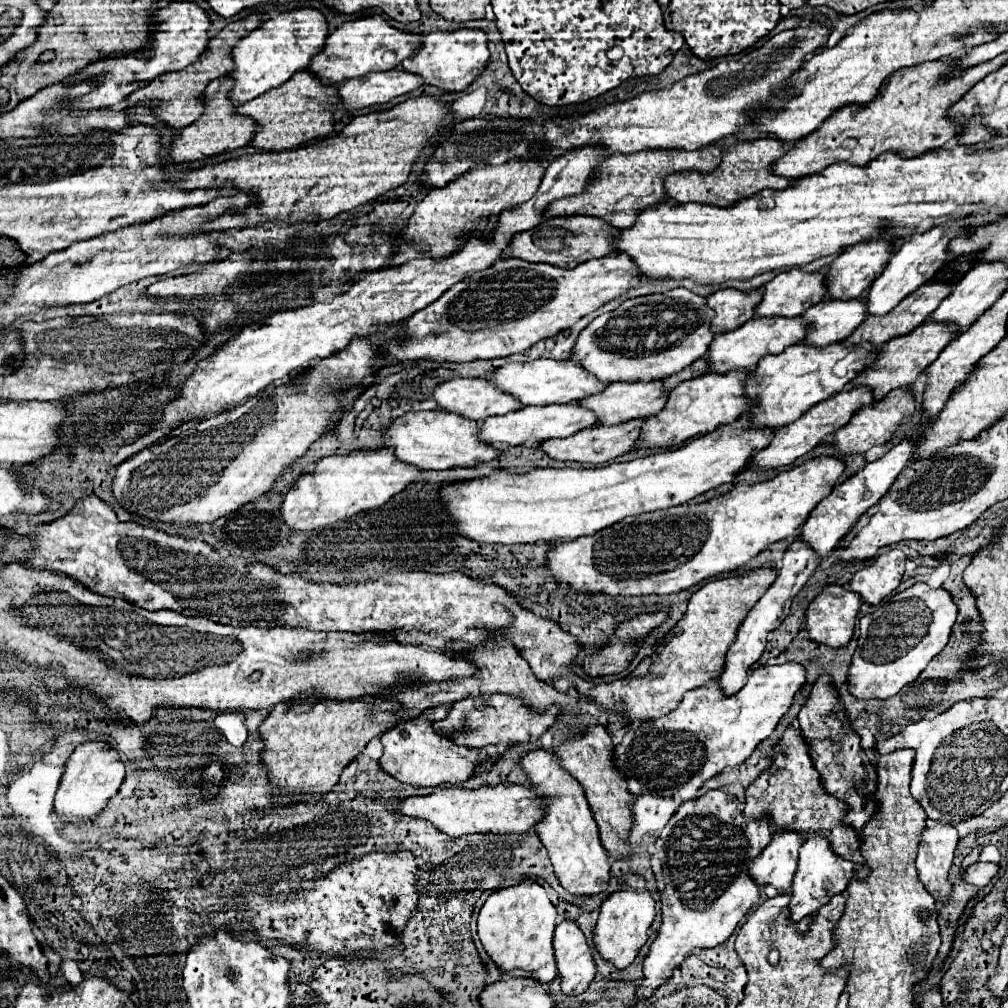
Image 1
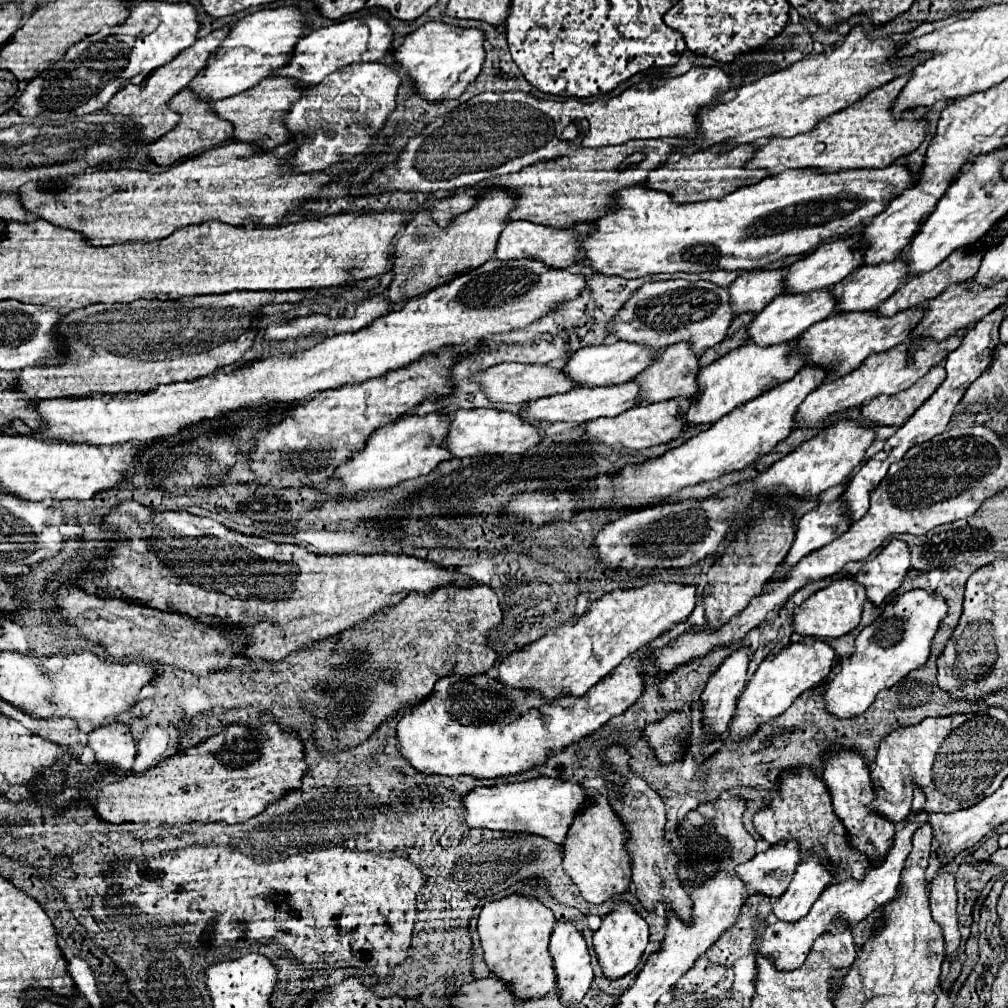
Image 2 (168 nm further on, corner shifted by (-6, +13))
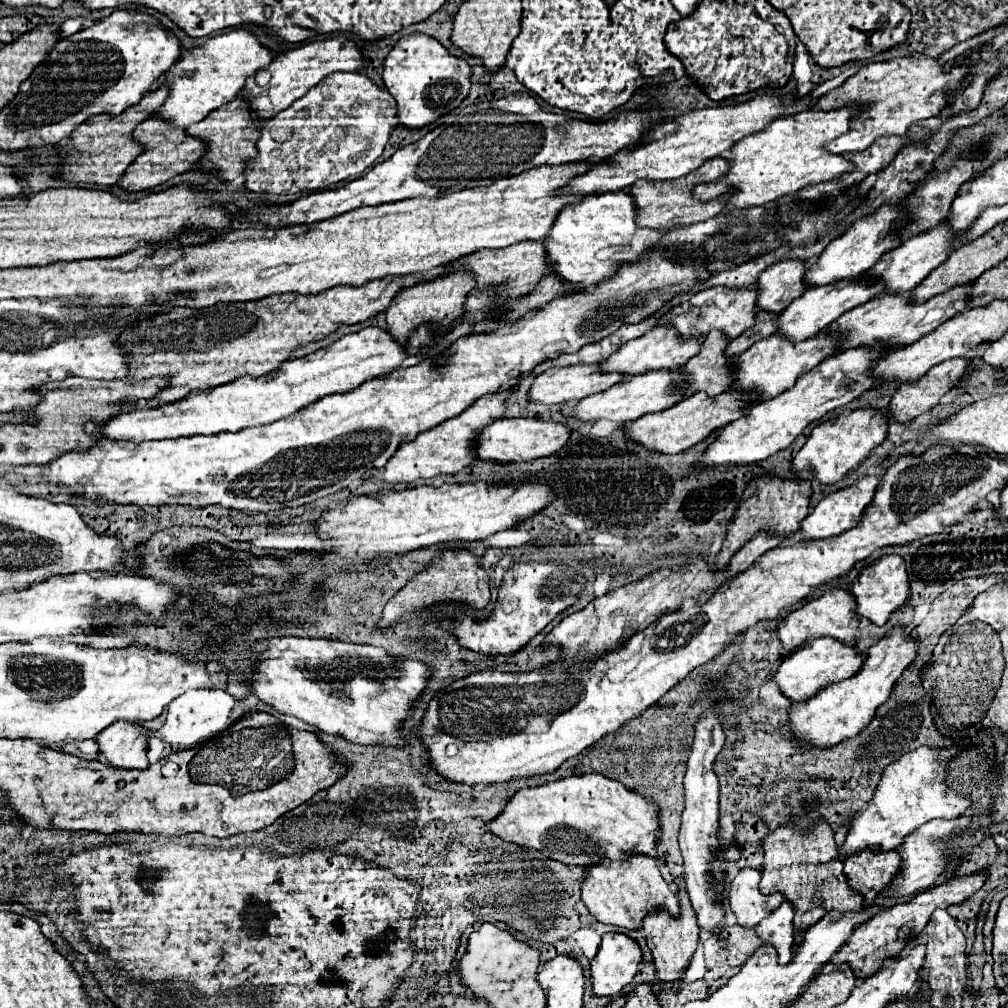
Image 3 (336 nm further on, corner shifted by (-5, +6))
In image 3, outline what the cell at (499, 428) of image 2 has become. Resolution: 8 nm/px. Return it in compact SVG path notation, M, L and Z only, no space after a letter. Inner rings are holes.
M497 419L483 427L475 441L477 459L489 459L495 463L521 463L537 457L547 457L557 453L569 439L571 431L561 423L541 421L541 419Z

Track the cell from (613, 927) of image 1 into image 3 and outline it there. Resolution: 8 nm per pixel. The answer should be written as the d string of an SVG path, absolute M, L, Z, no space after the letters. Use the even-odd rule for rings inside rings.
M605 933L597 955L591 959L593 993L603 997L617 995L629 985L643 961L641 947L625 933Z

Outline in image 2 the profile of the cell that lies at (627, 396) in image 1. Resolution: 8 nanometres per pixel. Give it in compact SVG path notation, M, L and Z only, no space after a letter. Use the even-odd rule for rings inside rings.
M680 342L674 344L670 348L666 348L662 352L662 356L658 360L654 360L652 366L648 366L638 378L638 386L640 386L640 402L642 404L650 404L650 402L662 402L662 400L672 400L678 396L684 398L692 398L698 392L698 356L694 354L694 350L690 348L690 344Z

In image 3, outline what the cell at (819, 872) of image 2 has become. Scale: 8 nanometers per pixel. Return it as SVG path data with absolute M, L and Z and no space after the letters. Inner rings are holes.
M783 901L779 909L775 909L769 917L765 917L757 925L757 933L763 939L763 943L769 943L777 949L781 965L791 961L791 945L793 945L793 937L795 937L793 915L795 915L793 903Z

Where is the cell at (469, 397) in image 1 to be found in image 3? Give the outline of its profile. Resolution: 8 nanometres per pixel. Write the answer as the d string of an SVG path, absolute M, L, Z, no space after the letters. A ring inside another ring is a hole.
M599 365L551 367L535 377L529 389L529 401L545 405L579 401L593 393L601 393L621 381L623 377L617 373L601 373Z

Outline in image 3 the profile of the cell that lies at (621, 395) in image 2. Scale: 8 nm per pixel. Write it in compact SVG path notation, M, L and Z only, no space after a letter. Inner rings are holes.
M649 371L645 375L637 375L637 377L629 379L625 383L617 383L617 385L609 387L607 391L589 395L589 397L581 399L577 405L563 403L561 415L565 419L577 419L581 423L593 423L599 419L609 419L609 421L615 421L619 425L625 425L629 421L639 419L645 413L657 413L657 411L669 409L675 403L679 403L683 397L675 385L677 385L677 377L671 371Z

